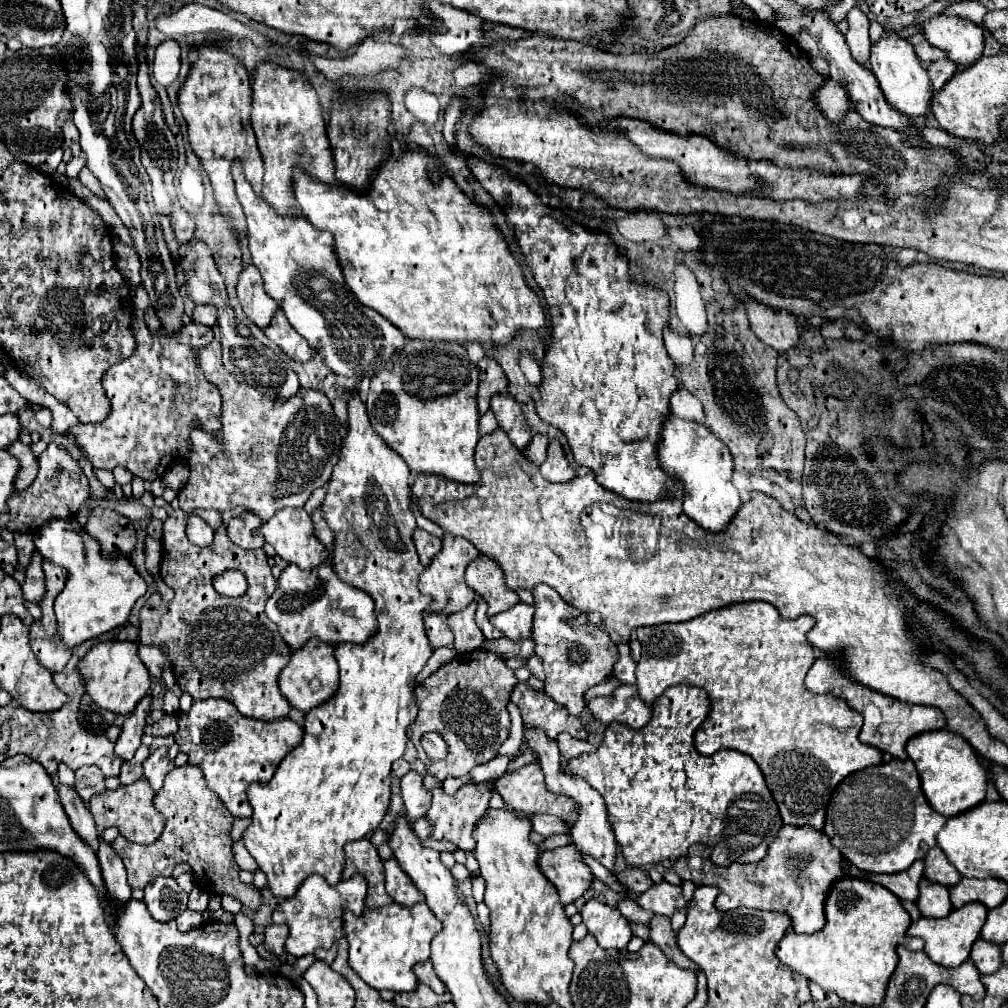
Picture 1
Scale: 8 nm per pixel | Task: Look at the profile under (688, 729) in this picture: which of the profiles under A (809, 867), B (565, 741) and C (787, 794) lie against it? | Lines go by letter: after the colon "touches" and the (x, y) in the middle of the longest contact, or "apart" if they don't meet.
A: touches (766, 851)
B: touches (581, 753)
C: touches (724, 748)

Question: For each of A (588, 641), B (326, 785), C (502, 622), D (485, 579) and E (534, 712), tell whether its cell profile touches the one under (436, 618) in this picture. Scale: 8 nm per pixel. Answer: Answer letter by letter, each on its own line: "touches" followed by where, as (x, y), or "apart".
A: apart
B: touches (426, 632)
C: apart
D: apart
E: apart

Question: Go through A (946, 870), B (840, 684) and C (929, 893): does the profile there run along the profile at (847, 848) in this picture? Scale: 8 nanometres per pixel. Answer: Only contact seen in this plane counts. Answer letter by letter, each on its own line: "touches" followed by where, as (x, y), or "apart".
A: touches (926, 850)
B: touches (901, 759)
C: apart

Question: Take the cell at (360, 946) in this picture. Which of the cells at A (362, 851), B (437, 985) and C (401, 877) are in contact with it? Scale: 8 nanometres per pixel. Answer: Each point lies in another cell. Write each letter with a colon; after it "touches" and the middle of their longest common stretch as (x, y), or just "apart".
A: touches (379, 907)
B: touches (413, 968)
C: touches (406, 905)

